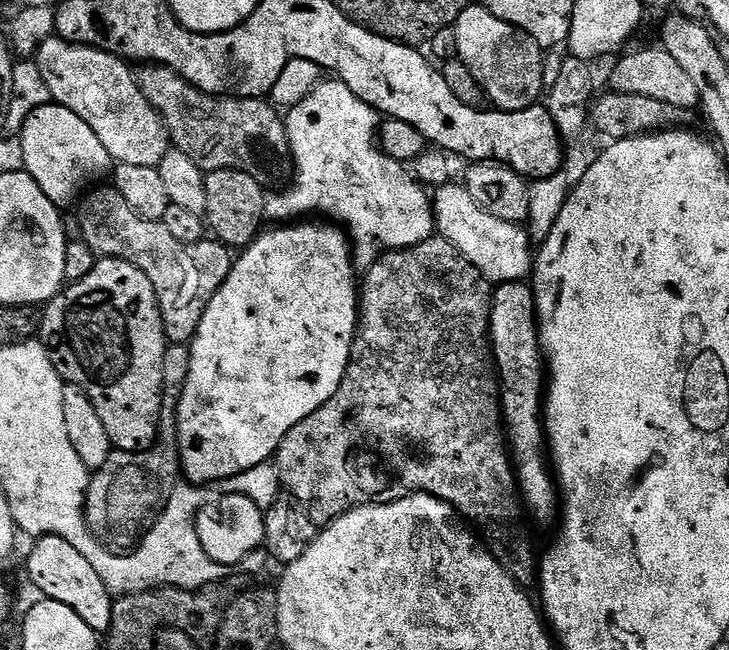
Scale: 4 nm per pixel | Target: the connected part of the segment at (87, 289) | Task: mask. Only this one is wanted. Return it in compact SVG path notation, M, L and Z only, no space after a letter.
M97 259L84 278L69 283L48 301L42 312L38 339L47 346L50 362L54 362L54 370L58 370L65 385L78 387L88 396L106 428L113 449L142 452L155 444L163 398L162 392L156 389L161 387L163 358L169 342L156 291L142 270L125 260Z

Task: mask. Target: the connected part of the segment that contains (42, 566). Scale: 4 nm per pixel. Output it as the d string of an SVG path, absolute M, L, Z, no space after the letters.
M56 535L39 537L33 544L35 546L28 558L28 574L33 584L43 590L41 593L47 599L70 606L98 634L106 634L112 627L114 600L102 578L95 573L94 566L70 542Z

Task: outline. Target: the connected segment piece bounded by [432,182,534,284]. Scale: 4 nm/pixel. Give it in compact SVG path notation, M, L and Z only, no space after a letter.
M444 184L432 196L437 233L455 245L489 283L517 283L527 279L534 267L534 250L528 230L482 210L465 185Z

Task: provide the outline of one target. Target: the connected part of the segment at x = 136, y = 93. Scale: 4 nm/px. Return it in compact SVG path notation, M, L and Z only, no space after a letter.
M57 36L50 37L41 43L35 52L34 61L52 94L52 100L62 104L68 110L73 110L78 118L86 122L116 164L157 168L162 158L171 151L172 143L164 120L150 106L143 88L135 80L135 73L133 69L129 69L131 67L127 61L100 48L74 44Z

